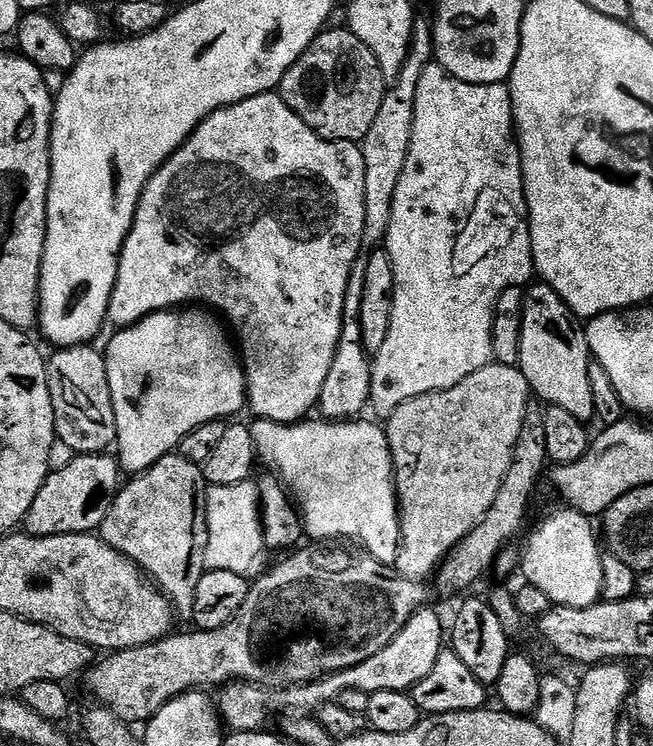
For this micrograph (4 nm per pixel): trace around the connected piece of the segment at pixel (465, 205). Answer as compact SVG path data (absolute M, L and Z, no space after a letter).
M438 63L429 64L428 68L422 74L422 82L418 82L418 98L414 98L414 130L410 138L410 154L406 154L406 167L402 169L402 178L398 178L398 190L394 190L394 210L390 214L390 230L386 241L386 251L390 262L394 266L394 302L392 303L392 313L390 314L390 331L386 333L386 343L383 344L382 350L374 354L372 360L372 377L370 378L370 408L376 411L381 418L387 418L402 406L410 398L418 398L422 394L430 394L438 390L446 390L450 386L458 386L462 378L470 378L474 370L482 370L482 366L493 363L492 358L492 311L502 294L502 290L513 286L524 286L533 279L534 265L532 263L532 243L530 242L530 226L528 225L528 207L524 197L524 175L520 165L520 145L516 143L516 129L512 118L512 95L508 93L507 83L502 84L471 84L462 82L449 74L442 65Z

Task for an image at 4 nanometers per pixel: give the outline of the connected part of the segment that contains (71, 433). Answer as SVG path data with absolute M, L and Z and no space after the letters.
M79 344L77 348L62 348L53 353L47 366L57 441L73 448L71 451L76 454L107 453L116 443L116 419L103 351Z

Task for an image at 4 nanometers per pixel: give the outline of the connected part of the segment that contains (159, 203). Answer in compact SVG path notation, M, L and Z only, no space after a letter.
M275 91L251 96L207 116L192 131L185 144L146 182L132 229L120 251L118 278L110 294L108 320L116 323L117 329L129 328L155 312L192 306L195 300L201 300L204 303L201 305L215 310L227 321L238 341L244 380L248 383L247 407L250 412L252 408L251 415L279 424L295 424L303 421L311 413L308 411L319 405L322 385L326 382L326 374L330 374L330 362L334 362L344 325L346 286L350 282L354 262L361 256L362 230L366 230L366 158L362 158L359 143L323 140L317 132L310 130L310 126L306 126L306 122L302 122L302 118L298 118L298 114L294 114L294 110L290 110L290 106L286 106L284 99Z

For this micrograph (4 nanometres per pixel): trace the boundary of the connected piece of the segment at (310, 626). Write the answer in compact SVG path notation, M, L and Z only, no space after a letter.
M297 547L288 554L293 556L286 557L265 576L254 580L248 589L246 602L242 602L238 614L234 614L226 626L205 632L191 630L181 636L169 634L154 644L105 655L101 664L93 663L87 669L89 690L100 699L97 701L103 707L112 708L118 718L133 726L140 726L153 720L162 706L186 692L203 689L203 684L223 686L247 682L269 690L303 686L319 680L321 676L358 666L366 662L366 658L374 658L374 654L394 642L402 626L406 626L417 608L429 603L428 592L421 581L411 580L409 576L396 571L393 565L378 562L378 558L359 547L304 547Z

